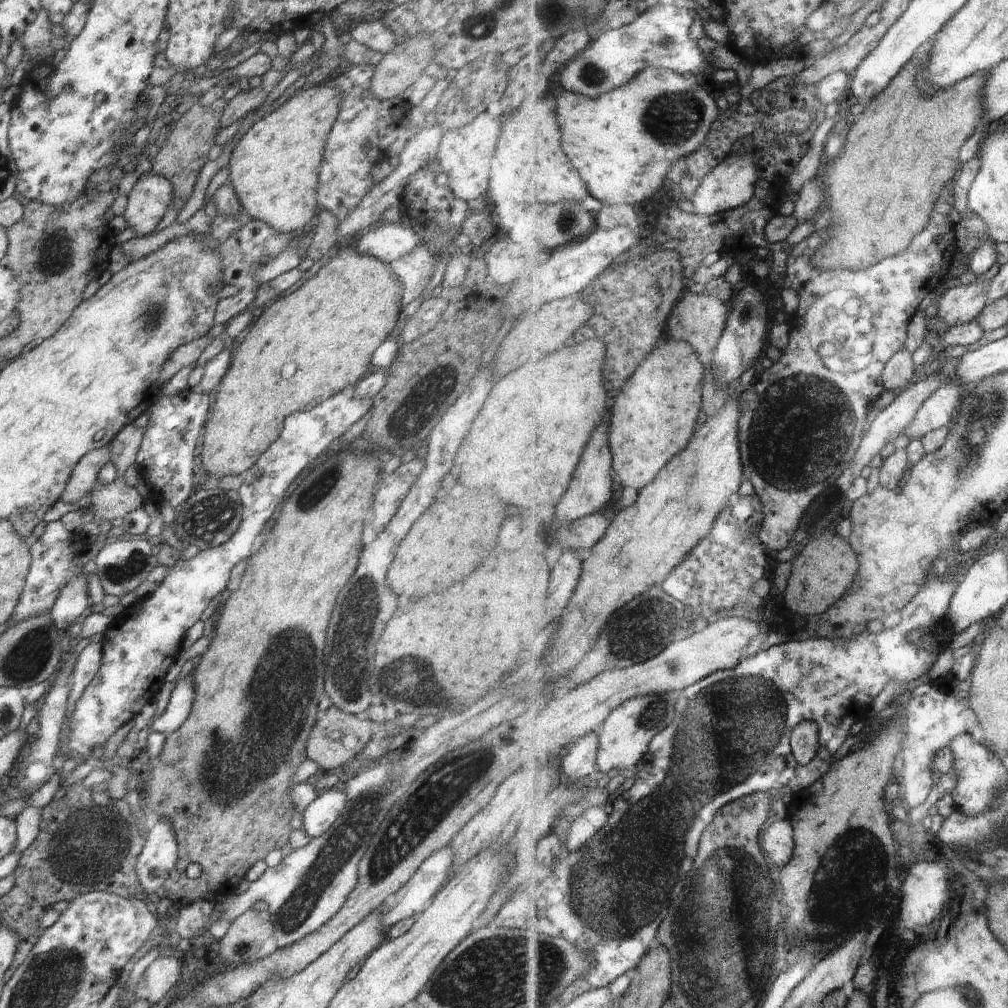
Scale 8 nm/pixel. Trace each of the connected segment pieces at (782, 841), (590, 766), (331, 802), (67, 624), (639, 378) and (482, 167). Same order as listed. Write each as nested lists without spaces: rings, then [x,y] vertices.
[[[786,820],[774,822],[766,836],[764,836],[764,848],[768,854],[780,864],[786,866],[794,856],[794,828]]]
[[[596,732],[580,738],[572,748],[570,756],[564,757],[560,762],[562,779],[567,782],[576,782],[580,778],[590,776],[597,768],[597,758],[600,750],[600,740]]]
[[[341,787],[327,788],[303,812],[303,831],[310,837],[322,836],[346,806],[347,796]]]
[[[80,574],[72,582],[68,582],[50,609],[50,622],[54,624],[56,630],[65,635],[74,622],[88,614],[91,602],[88,595],[87,577]]]
[[[668,340],[660,344],[658,350],[646,358],[646,362],[642,362],[642,370],[638,370],[638,374],[634,374],[628,384],[630,386],[626,386],[618,398],[614,416],[614,478],[620,480],[626,488],[634,486],[642,490],[656,480],[662,468],[668,466],[676,454],[688,448],[702,412],[704,366],[688,341]]]
[[[488,112],[476,116],[466,126],[443,134],[436,159],[439,161],[440,171],[448,176],[448,186],[456,198],[469,202],[487,194],[486,190],[490,184],[489,175],[492,171],[490,160],[492,160],[498,136],[500,136],[500,122],[492,118]]]

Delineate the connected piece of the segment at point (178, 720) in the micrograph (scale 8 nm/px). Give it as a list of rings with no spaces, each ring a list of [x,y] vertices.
[[[187,676],[176,682],[164,713],[159,719],[152,719],[151,731],[166,734],[176,732],[186,722],[192,710],[190,708],[192,702],[194,702],[194,680],[192,676]]]

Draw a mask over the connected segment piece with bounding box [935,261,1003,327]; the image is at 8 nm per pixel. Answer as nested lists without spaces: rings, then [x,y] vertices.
[[[998,261],[990,272],[977,275],[973,283],[948,289],[937,302],[940,312],[935,314],[935,318],[950,327],[977,321],[990,303],[986,288],[990,280],[998,276],[1002,267],[1003,264]]]

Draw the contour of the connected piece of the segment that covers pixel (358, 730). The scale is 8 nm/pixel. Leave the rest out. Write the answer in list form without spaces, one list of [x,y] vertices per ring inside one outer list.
[[[334,706],[319,715],[310,738],[306,742],[307,758],[315,762],[321,773],[340,773],[341,770],[368,744],[372,736],[372,722],[369,718],[360,720],[356,715],[342,712]]]

